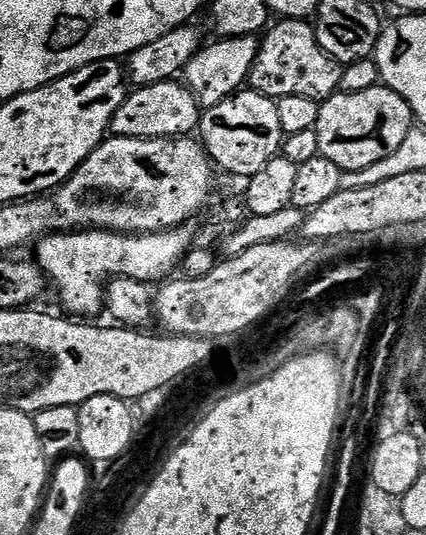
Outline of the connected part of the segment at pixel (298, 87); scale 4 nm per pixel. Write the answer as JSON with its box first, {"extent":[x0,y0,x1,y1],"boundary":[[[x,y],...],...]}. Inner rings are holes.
{"extent":[248,18,344,103],"boundary":[[[285,18],[277,23],[277,26],[269,25],[260,38],[260,51],[248,77],[251,89],[273,100],[306,96],[321,103],[325,98],[333,98],[340,90],[344,66],[318,44],[315,25],[302,18]]]}

